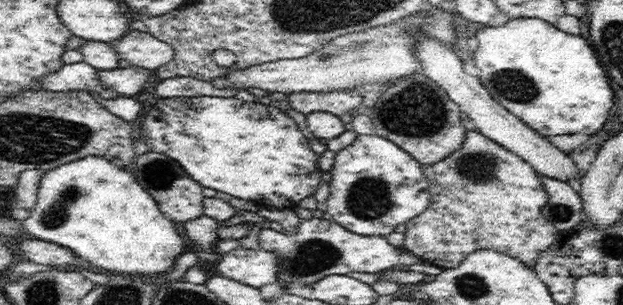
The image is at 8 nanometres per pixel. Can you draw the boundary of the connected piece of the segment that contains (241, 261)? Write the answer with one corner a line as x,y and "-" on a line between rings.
236,248
225,253
218,264
220,276
260,288
279,282
277,255
264,250

